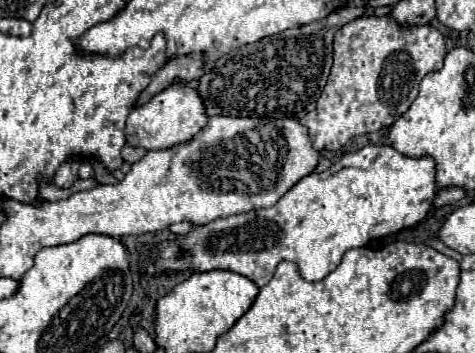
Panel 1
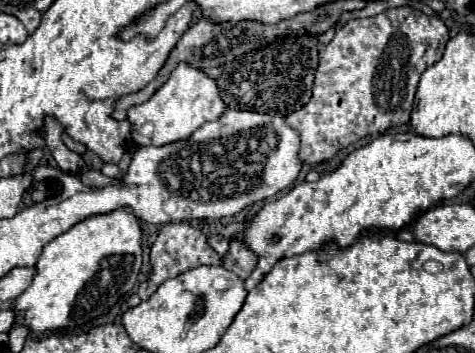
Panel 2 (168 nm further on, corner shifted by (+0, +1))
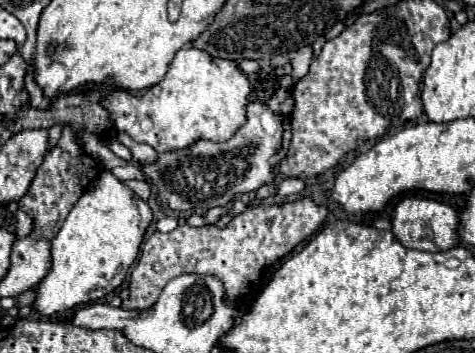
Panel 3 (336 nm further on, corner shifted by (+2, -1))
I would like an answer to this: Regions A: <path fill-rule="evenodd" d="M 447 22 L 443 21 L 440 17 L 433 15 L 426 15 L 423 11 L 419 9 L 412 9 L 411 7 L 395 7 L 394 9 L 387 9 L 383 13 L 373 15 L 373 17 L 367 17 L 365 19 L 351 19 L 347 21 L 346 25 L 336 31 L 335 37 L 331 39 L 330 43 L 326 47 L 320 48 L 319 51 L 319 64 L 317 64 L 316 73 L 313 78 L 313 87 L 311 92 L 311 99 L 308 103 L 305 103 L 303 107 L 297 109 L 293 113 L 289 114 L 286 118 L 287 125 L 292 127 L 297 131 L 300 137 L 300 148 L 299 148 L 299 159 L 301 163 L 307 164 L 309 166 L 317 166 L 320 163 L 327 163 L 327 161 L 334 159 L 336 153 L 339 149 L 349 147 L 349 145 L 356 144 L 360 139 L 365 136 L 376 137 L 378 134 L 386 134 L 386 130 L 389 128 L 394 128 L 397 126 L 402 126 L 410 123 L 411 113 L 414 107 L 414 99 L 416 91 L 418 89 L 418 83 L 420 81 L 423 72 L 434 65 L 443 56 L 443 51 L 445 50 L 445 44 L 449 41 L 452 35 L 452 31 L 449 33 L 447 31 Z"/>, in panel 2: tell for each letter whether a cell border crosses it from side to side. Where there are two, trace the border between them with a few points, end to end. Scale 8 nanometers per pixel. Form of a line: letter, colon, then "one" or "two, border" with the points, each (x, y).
A: one

